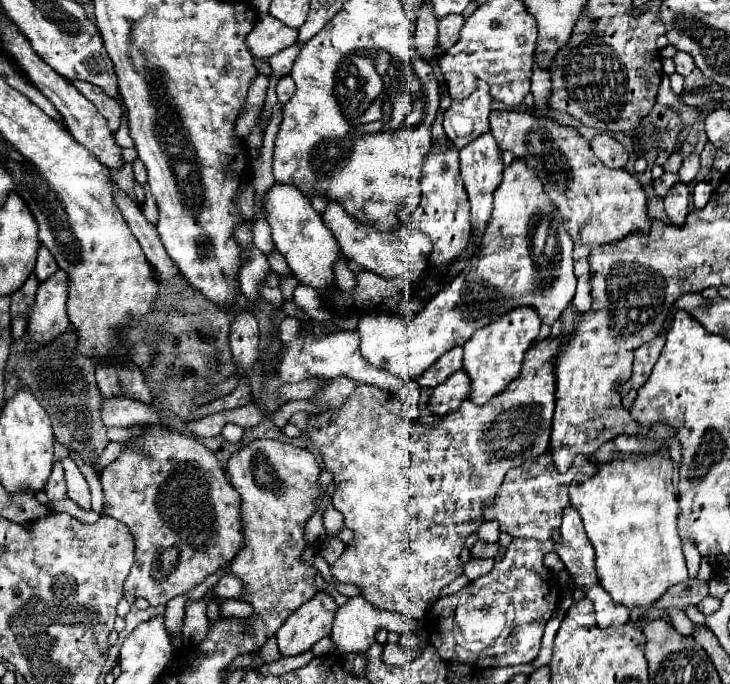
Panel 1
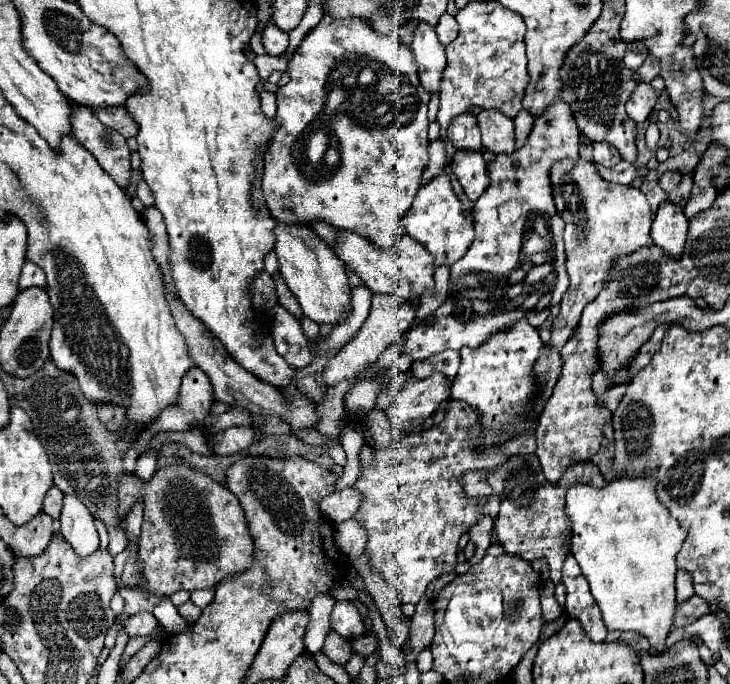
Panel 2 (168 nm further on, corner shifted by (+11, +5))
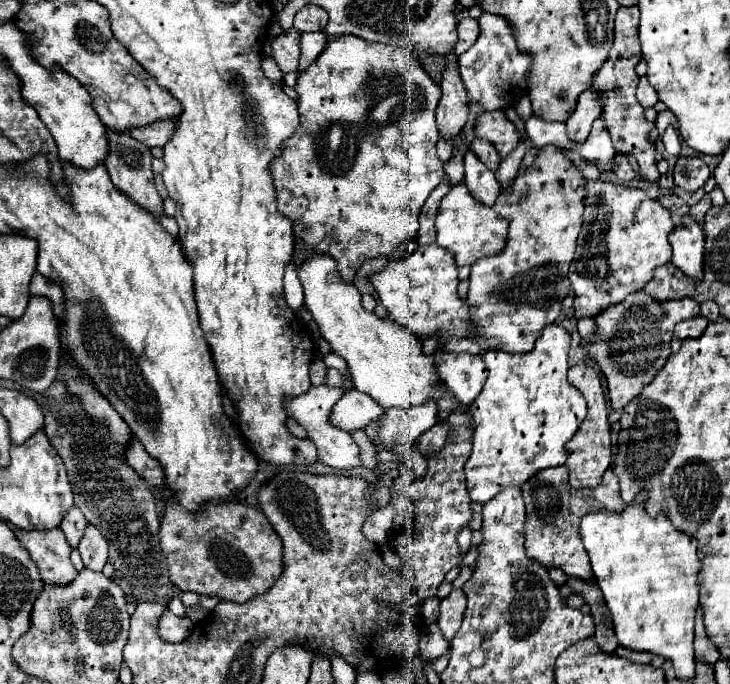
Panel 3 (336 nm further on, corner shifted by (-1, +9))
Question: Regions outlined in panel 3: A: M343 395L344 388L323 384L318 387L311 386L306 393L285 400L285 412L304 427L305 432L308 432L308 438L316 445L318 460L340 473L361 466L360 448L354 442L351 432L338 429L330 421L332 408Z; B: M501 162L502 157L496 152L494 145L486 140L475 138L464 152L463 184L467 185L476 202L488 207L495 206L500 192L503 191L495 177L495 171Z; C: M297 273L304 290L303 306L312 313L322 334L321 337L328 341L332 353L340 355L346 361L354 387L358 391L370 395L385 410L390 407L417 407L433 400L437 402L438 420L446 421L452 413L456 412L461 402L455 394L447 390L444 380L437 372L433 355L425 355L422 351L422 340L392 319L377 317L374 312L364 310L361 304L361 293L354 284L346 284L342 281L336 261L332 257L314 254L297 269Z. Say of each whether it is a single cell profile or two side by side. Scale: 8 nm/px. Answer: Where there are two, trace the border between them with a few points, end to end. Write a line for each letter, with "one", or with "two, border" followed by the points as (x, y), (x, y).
A: one
B: two, border (468, 149), (481, 161), (494, 172)
C: one

